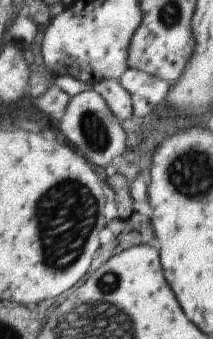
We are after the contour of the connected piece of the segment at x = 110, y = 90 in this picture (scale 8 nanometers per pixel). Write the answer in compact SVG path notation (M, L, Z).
M103 79L91 84L107 101L113 114L121 120L129 120L134 115L134 106L128 90L117 79Z

